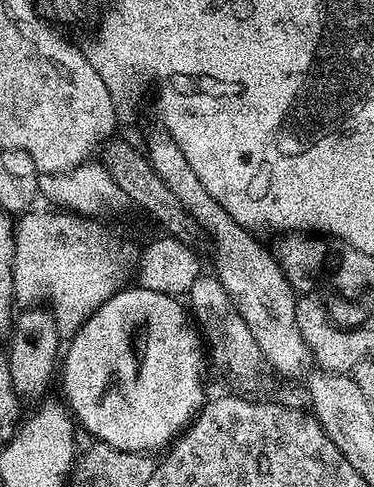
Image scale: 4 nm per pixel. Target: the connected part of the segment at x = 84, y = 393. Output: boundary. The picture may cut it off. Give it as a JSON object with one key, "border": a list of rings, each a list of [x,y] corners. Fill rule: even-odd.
{"border":[[[126,288],[120,290],[111,300],[107,300],[91,317],[82,324],[73,336],[68,339],[63,350],[63,357],[59,362],[59,380],[61,376],[61,394],[64,405],[70,415],[75,419],[76,425],[82,431],[94,434],[98,443],[110,446],[116,450],[126,450],[136,454],[160,451],[168,447],[188,427],[189,423],[201,413],[206,401],[205,382],[201,377],[205,374],[205,362],[207,366],[207,354],[203,349],[203,339],[191,317],[190,311],[184,305],[181,306],[176,297],[163,292],[147,291],[140,288]]]}

